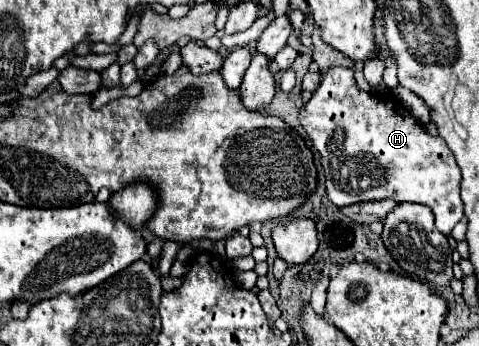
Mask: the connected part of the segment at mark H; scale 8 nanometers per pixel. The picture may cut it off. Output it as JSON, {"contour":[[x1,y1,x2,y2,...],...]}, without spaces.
{"contour":[[329,67,325,73,321,73,321,85,313,91,313,97,301,107,297,119,309,135,313,149,319,153,319,161,325,171,327,197,333,205,345,207,361,201,379,199,393,199,395,203,421,203,435,213,435,225,445,235,449,235,455,223,463,217,463,201,459,197,461,169,445,139,429,135,421,125,417,125,411,115,403,117,403,105,399,105,395,99,385,99,359,89,353,77,353,69]]}

